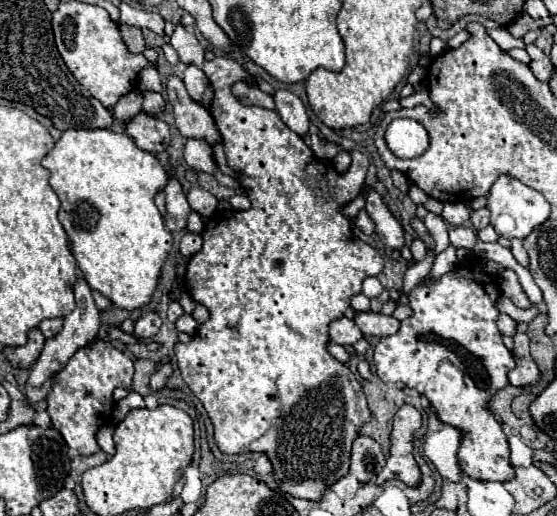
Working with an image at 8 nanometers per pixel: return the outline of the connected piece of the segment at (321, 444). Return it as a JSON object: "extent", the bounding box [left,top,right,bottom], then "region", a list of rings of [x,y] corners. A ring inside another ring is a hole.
{"extent":[170,26,384,500],"region":[[[176,26],[176,32],[172,34],[170,38],[170,44],[174,46],[174,50],[178,50],[178,56],[180,60],[188,62],[188,64],[196,64],[198,68],[204,70],[204,74],[208,76],[210,84],[214,86],[214,98],[212,98],[212,106],[210,106],[210,114],[220,130],[220,136],[222,136],[222,144],[224,144],[224,152],[226,152],[226,162],[232,170],[236,170],[240,176],[236,178],[242,186],[242,190],[246,192],[246,196],[250,198],[252,202],[252,208],[250,210],[220,210],[216,212],[208,224],[206,224],[206,230],[204,230],[204,244],[202,244],[202,250],[196,252],[190,260],[188,260],[188,270],[186,270],[186,278],[184,278],[184,286],[186,286],[186,292],[200,304],[204,304],[208,310],[210,310],[210,320],[206,320],[198,330],[196,330],[196,336],[200,340],[190,340],[188,344],[176,344],[174,346],[174,352],[176,352],[176,358],[178,358],[178,368],[182,372],[182,378],[184,382],[190,386],[190,390],[198,396],[198,400],[204,404],[212,424],[214,424],[214,438],[216,438],[216,444],[222,452],[226,454],[242,454],[242,452],[248,452],[248,450],[260,450],[260,452],[266,452],[270,462],[274,464],[274,472],[278,474],[280,478],[280,488],[296,498],[306,498],[306,500],[320,500],[320,496],[336,482],[340,480],[346,472],[348,472],[348,466],[350,466],[350,448],[352,448],[352,442],[354,438],[358,436],[358,430],[364,422],[370,420],[370,412],[368,412],[368,406],[366,406],[366,396],[362,392],[362,386],[360,382],[356,380],[356,376],[350,372],[348,366],[344,366],[342,362],[338,362],[336,358],[332,358],[326,350],[328,346],[328,324],[334,320],[334,318],[342,318],[344,316],[344,310],[350,306],[350,296],[358,294],[362,290],[362,280],[366,276],[378,276],[380,270],[384,268],[384,260],[382,256],[366,242],[362,242],[360,238],[356,238],[354,230],[352,230],[352,224],[354,220],[346,218],[340,210],[352,202],[362,184],[364,184],[364,178],[368,170],[368,158],[364,156],[362,152],[358,150],[352,150],[350,156],[352,156],[352,164],[346,172],[336,172],[336,168],[332,164],[328,164],[326,160],[320,160],[316,158],[316,154],[304,144],[302,136],[294,134],[284,122],[282,118],[278,118],[278,112],[270,112],[266,108],[258,108],[258,106],[244,106],[234,94],[232,94],[232,86],[236,82],[254,82],[254,76],[240,64],[236,62],[232,56],[216,56],[212,62],[208,62],[204,58],[204,48],[200,46],[200,42],[196,40],[194,34],[186,32],[184,26]],[[292,434],[296,438],[296,444],[290,444],[292,440]]]}

